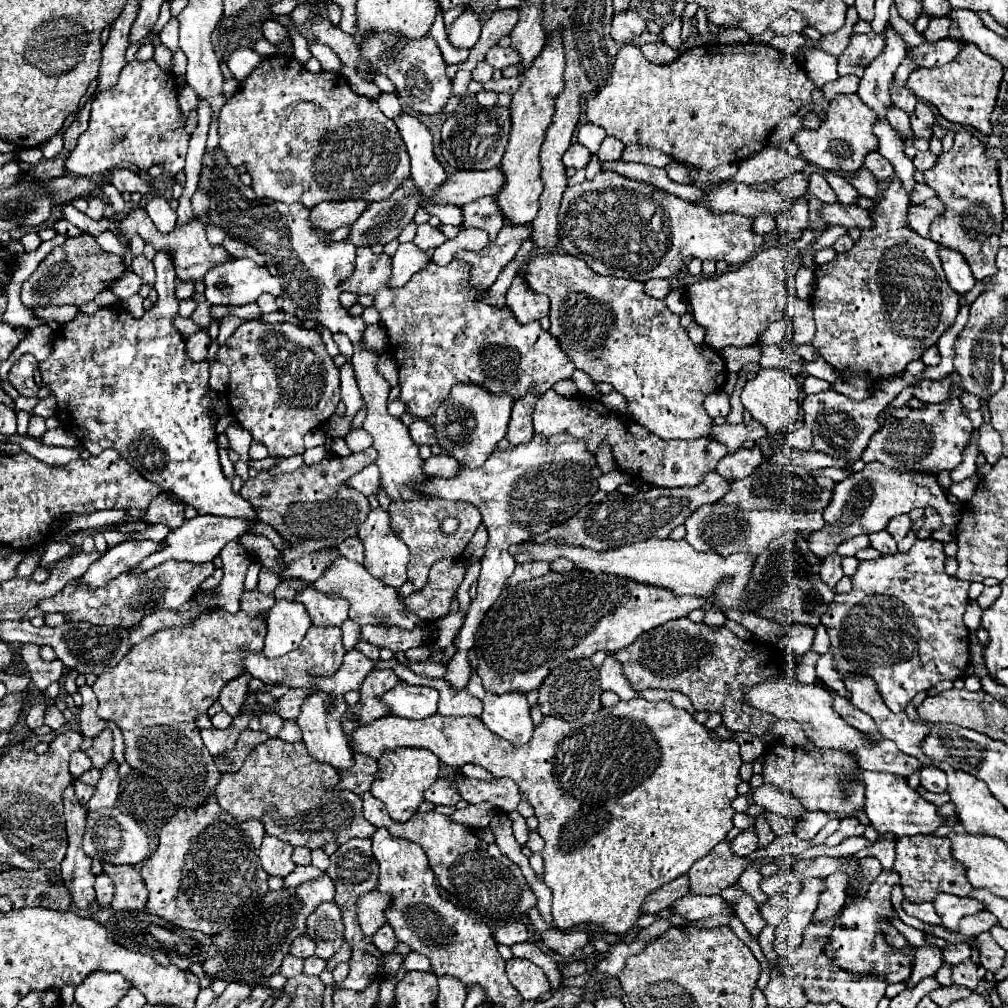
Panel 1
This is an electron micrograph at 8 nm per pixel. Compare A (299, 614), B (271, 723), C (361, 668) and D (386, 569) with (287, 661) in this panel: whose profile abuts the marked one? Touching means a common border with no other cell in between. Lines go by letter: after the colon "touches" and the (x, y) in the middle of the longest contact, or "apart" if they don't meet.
A: touches (289, 651)
B: apart
C: touches (329, 674)
D: apart

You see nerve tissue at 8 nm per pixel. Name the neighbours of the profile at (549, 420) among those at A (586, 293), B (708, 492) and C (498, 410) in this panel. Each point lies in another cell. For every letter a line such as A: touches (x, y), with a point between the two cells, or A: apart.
A: touches (659, 436)
B: touches (684, 486)
C: apart

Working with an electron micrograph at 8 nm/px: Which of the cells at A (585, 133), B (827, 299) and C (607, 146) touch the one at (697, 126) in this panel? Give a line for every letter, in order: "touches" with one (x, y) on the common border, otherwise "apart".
A: touches (599, 126)
B: apart
C: touches (617, 138)

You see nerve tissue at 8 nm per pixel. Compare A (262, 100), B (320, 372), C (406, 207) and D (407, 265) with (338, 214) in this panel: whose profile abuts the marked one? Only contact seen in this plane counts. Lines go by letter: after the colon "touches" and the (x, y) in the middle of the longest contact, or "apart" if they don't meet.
A: touches (341, 200)
B: apart
C: touches (359, 215)
D: apart

